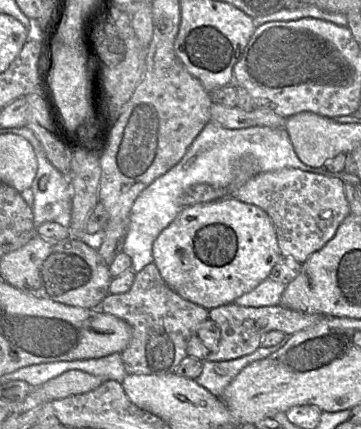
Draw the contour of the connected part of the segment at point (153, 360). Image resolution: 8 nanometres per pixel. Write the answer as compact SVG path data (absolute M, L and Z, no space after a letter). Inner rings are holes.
M154 262L135 273L131 288L120 294L108 295L100 303L102 311L126 321L131 327L131 340L121 353L127 374L166 375L174 373L180 362L187 356L189 339L196 334L198 326L208 318L206 308L186 300L177 294L162 278Z

